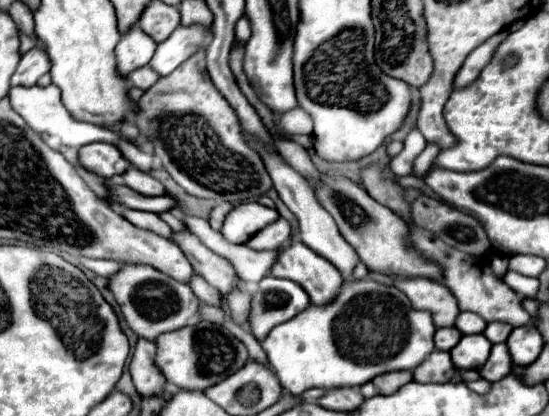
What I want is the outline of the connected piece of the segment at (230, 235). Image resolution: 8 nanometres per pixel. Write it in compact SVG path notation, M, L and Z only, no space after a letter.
M258 201L240 203L228 213L220 233L232 243L246 243L252 235L274 223L278 217L280 215L276 209L264 207Z

